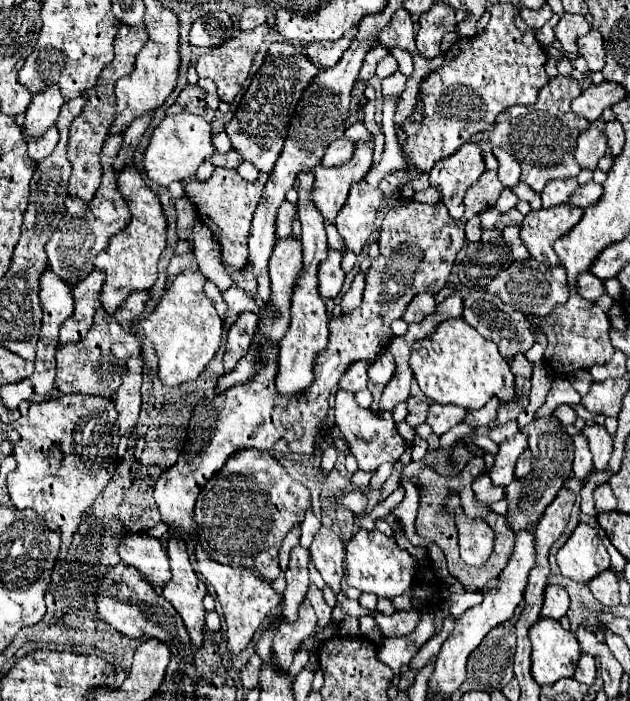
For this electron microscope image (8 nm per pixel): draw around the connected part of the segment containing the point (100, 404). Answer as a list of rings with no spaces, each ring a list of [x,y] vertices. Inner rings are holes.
[[[69,393],[29,405],[27,415],[13,423],[13,427],[21,433],[21,443],[15,445],[13,451],[17,469],[7,475],[11,503],[19,509],[33,509],[45,519],[49,531],[59,531],[63,551],[69,549],[73,533],[81,525],[85,511],[93,505],[93,501],[113,477],[119,443],[115,421],[117,411],[111,399]],[[65,405],[73,405],[73,415],[67,413]],[[51,443],[61,443],[61,449],[65,451],[63,469],[57,475],[49,473],[47,463]]]

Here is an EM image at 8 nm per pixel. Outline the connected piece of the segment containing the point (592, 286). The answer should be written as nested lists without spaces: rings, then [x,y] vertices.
[[[585,271],[577,279],[577,289],[579,289],[581,297],[595,301],[605,293],[605,283],[603,283],[603,279],[599,279],[599,277],[591,275],[589,271]]]

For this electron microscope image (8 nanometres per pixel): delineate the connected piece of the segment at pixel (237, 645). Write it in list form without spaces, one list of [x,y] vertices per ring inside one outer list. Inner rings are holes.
[[[197,545],[197,571],[201,577],[213,585],[217,593],[217,601],[223,607],[223,615],[227,621],[227,649],[235,655],[239,655],[251,641],[253,633],[259,629],[261,621],[271,613],[273,607],[281,603],[281,595],[277,595],[269,583],[263,583],[259,575],[251,569],[233,569],[229,565],[217,563],[207,555],[207,551]]]

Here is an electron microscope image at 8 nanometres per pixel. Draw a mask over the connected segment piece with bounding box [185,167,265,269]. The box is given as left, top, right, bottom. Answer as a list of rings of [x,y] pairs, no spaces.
[[[217,167],[207,181],[199,181],[195,177],[185,181],[185,197],[189,197],[189,201],[197,207],[199,219],[213,231],[215,239],[221,243],[225,265],[243,269],[248,263],[247,235],[249,235],[251,219],[253,219],[255,207],[259,205],[263,187],[265,187],[265,181],[261,179],[245,185],[239,183],[237,189],[231,189],[231,169],[225,169],[225,167]]]

